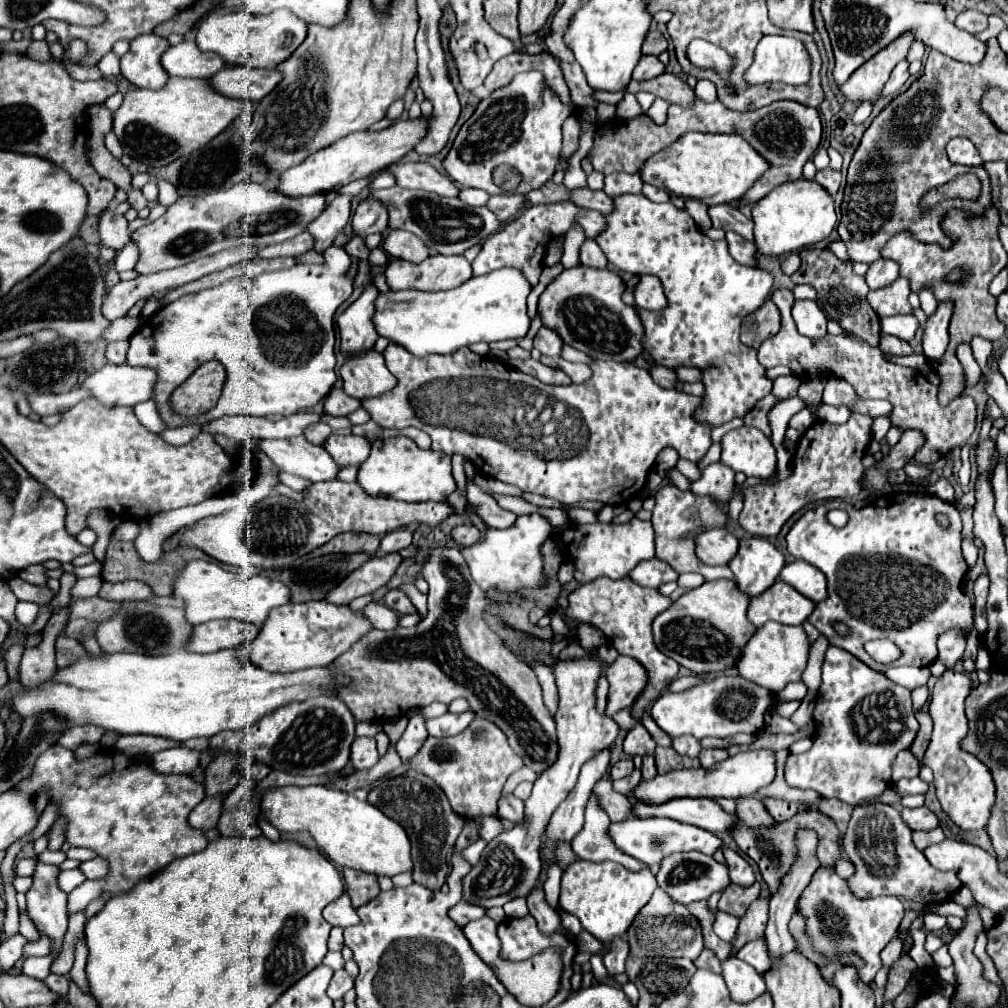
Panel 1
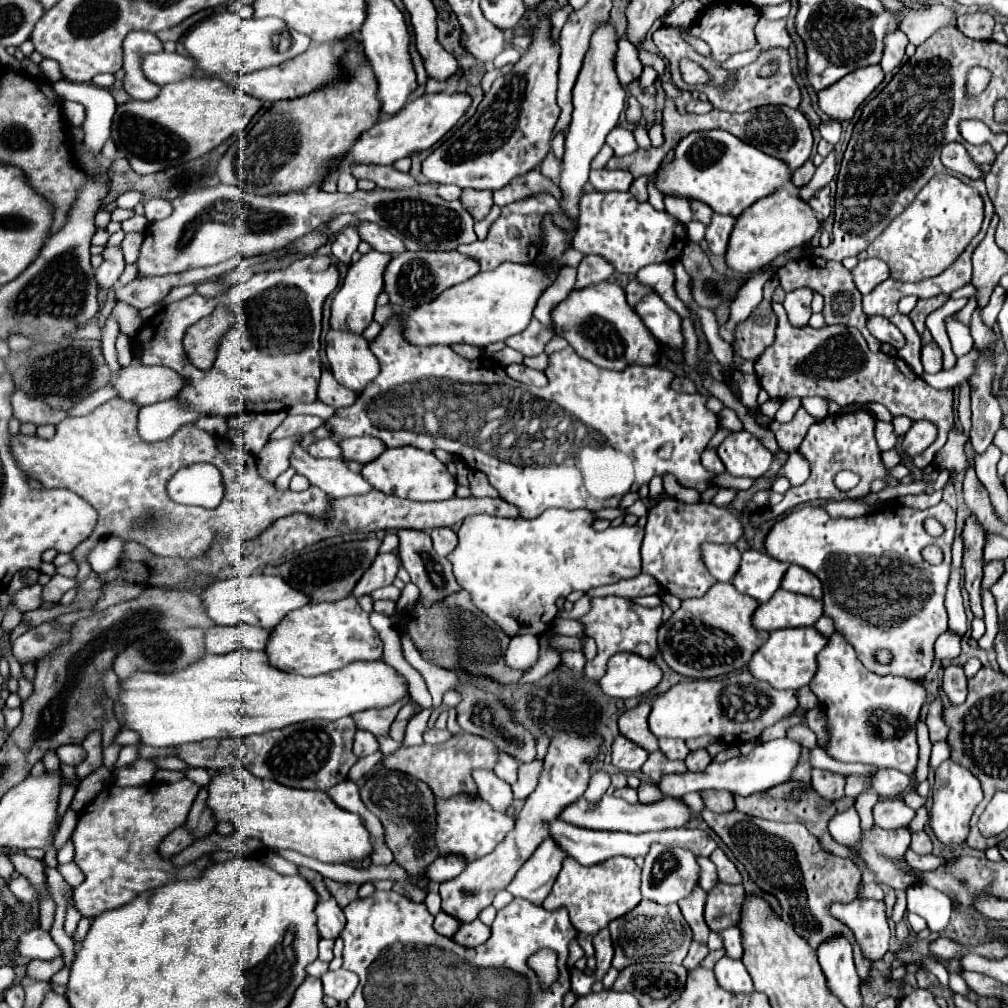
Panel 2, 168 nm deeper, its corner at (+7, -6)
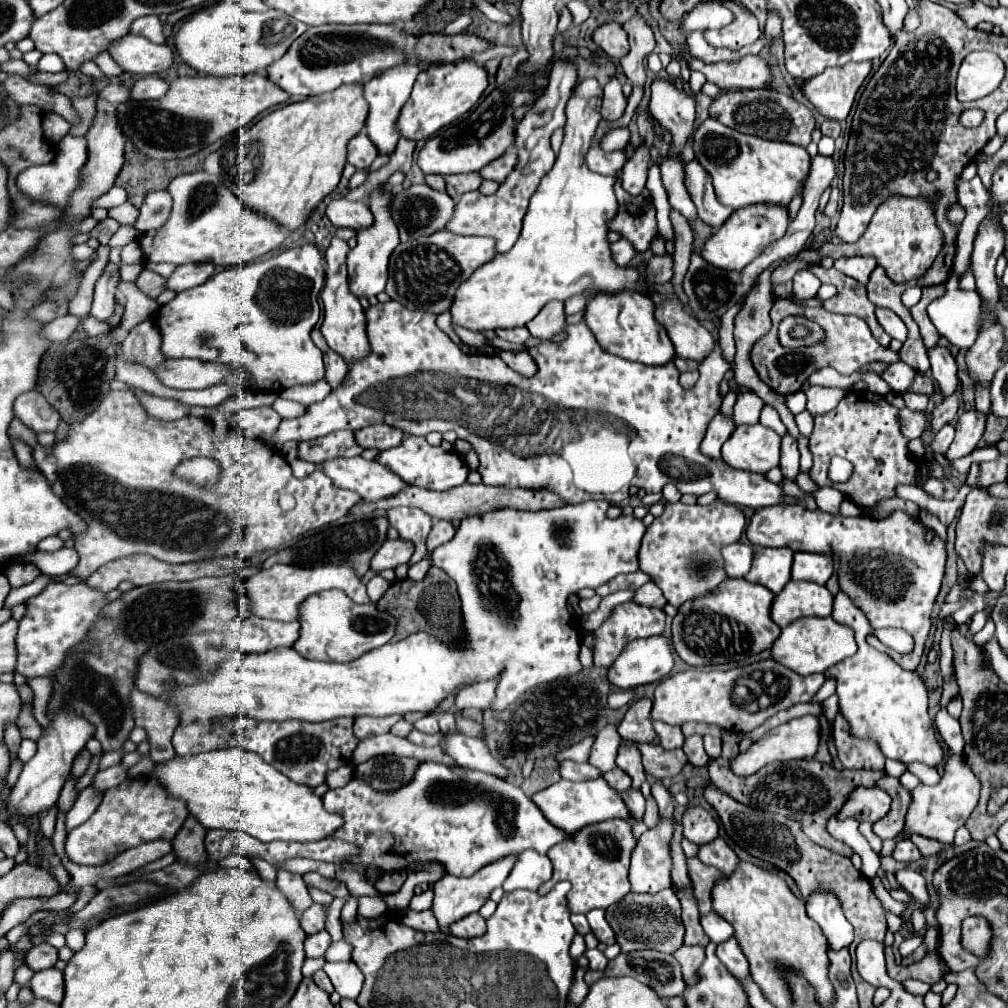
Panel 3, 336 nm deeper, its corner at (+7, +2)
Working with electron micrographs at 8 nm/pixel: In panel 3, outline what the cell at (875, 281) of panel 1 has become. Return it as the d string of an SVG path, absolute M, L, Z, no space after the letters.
M844 257L844 259L836 259L834 267L842 273L846 273L848 277L860 281L862 285L868 283L870 273L876 269L876 259L874 257Z

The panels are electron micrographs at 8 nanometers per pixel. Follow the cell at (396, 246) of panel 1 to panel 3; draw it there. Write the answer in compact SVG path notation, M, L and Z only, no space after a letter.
M336 199L328 205L326 209L326 215L328 219L338 225L338 227L350 227L354 231L358 229L366 229L372 225L372 213L370 213L370 207L366 203L360 203L360 201L344 201L342 199Z

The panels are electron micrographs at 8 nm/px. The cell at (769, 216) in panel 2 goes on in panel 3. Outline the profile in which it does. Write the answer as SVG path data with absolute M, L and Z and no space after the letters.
M748 205L746 209L734 211L726 219L726 223L706 241L702 249L702 257L720 269L742 271L770 243L784 237L788 223L790 223L790 215L788 215L788 209L782 205Z

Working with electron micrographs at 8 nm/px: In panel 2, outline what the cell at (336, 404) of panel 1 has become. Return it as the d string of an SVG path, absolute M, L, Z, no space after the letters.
M322 363L322 377L320 377L320 387L318 387L318 399L334 409L352 405L352 401L356 399L356 393L352 389L346 389L344 385L340 385L330 367L326 363Z

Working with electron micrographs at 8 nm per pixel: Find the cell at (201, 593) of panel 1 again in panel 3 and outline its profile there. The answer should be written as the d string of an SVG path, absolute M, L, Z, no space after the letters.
M272 565L270 569L260 569L256 575L248 577L244 583L232 587L240 595L248 597L248 609L252 615L276 621L296 621L298 619L298 605L310 597L312 593L324 589L342 589L352 601L356 603L370 603L366 595L366 587L354 575L350 567L336 567L336 565L320 565L314 569L300 569L292 565Z

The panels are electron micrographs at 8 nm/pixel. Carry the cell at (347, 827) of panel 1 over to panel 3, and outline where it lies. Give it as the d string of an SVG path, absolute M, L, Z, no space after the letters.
M218 749L200 755L176 757L156 765L152 775L166 785L172 797L186 801L188 811L206 829L236 829L264 843L268 841L322 841L342 827L342 815L330 813L312 787L294 783L246 749Z

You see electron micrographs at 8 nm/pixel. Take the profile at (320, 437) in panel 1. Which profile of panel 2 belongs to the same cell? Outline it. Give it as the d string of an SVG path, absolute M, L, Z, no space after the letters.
M326 437L326 439L320 439L320 441L312 443L308 453L312 457L318 457L318 459L342 459L340 445L334 437Z

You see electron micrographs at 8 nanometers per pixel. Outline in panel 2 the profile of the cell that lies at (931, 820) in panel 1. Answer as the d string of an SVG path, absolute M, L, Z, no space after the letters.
M880 799L874 809L874 823L882 829L898 829L898 827L908 827L908 823L914 819L916 811L910 809L904 801L896 799Z

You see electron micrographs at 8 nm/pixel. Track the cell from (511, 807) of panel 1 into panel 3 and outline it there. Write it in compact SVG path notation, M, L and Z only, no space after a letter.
M452 733L442 741L446 753L464 769L478 769L484 773L490 773L494 777L508 777L508 769L492 757L490 749L486 749L484 741L472 739L460 733Z

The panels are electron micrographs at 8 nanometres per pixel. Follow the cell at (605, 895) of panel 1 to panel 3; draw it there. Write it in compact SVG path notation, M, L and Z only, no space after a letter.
M612 819L596 825L588 825L576 831L568 841L562 841L550 849L548 857L554 865L554 875L546 881L538 895L546 895L558 881L570 881L572 889L568 893L568 909L570 913L588 913L592 909L608 909L610 905L622 901L626 893L630 893L630 857L636 845L632 837L632 825L622 819Z

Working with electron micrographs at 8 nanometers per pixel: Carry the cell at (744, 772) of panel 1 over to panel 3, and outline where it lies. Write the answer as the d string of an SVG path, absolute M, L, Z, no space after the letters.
M814 715L792 719L784 725L778 725L770 729L766 735L762 735L758 741L754 741L744 753L738 753L730 759L730 769L738 777L750 777L754 771L770 765L770 763L782 763L782 761L794 761L794 759L812 759L818 749L818 719Z

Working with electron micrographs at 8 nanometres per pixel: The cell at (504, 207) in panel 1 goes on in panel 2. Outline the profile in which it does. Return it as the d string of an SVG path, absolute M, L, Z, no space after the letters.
M464 189L460 195L462 207L476 219L484 219L492 207L492 193L490 191L474 191L474 189Z

